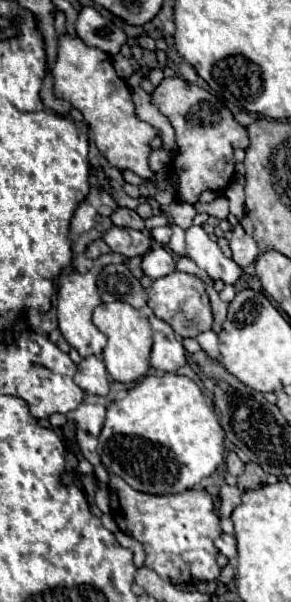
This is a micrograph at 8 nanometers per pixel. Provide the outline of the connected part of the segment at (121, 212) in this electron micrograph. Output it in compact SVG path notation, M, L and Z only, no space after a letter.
M119 207L112 214L112 222L118 228L134 228L134 230L144 230L144 220L136 213L135 210L126 207Z

